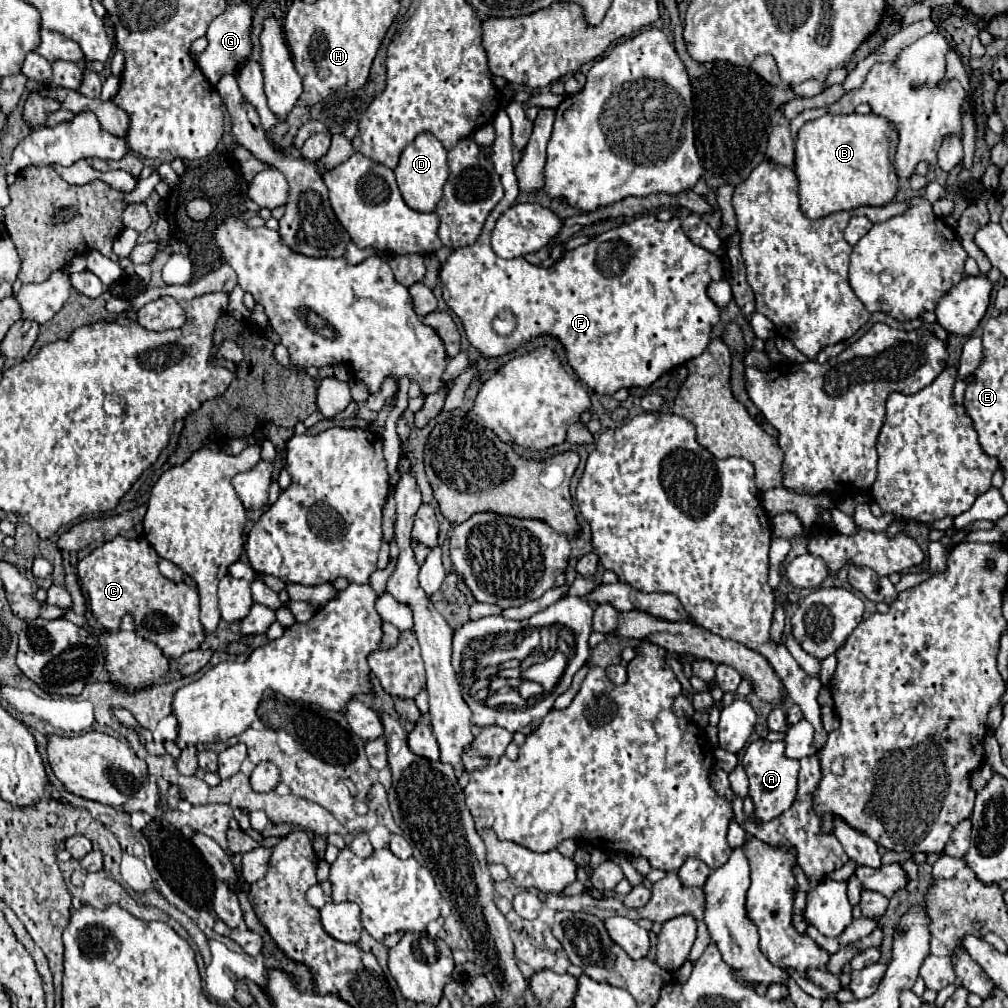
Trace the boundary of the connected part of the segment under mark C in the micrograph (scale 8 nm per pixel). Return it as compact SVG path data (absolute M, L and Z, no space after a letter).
M115 537L91 555L79 561L77 571L81 587L89 593L91 611L105 629L117 629L125 613L135 617L139 635L157 643L167 657L179 659L183 653L197 649L205 639L199 623L199 593L185 581L169 581L159 571L159 553L145 537Z

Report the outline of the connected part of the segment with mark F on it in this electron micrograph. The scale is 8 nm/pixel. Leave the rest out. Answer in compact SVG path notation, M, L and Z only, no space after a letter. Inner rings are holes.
M503 109L497 113L493 125L497 139L493 143L491 161L495 165L495 171L501 175L505 195L489 213L479 239L469 247L455 249L443 263L439 275L443 285L443 299L449 309L461 319L467 341L485 357L499 357L513 351L531 337L555 335L565 345L567 361L575 369L577 377L589 389L603 395L613 395L621 387L649 387L665 371L675 369L701 355L709 345L711 327L719 321L719 307L707 297L705 289L713 279L721 279L721 261L711 251L693 245L681 231L681 221L677 217L667 223L657 221L655 217L639 217L627 225L609 229L603 235L591 239L587 245L567 251L565 259L557 261L549 269L531 265L523 257L507 261L493 253L489 234L499 215L507 211L519 195L511 159L511 121ZM501 311L511 311L517 319L517 327L509 335L511 339L497 335L491 327L493 319Z

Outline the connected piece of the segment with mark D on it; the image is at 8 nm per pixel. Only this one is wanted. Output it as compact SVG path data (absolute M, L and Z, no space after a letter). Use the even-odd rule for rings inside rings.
M421 133L401 153L399 165L395 167L395 177L397 177L397 185L401 189L401 195L403 195L405 203L415 211L429 213L429 211L435 209L435 205L443 197L443 185L449 177L447 151L439 143L439 139L435 139L435 135Z

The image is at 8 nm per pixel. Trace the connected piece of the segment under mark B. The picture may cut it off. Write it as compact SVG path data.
M825 115L813 121L807 121L795 141L795 175L799 181L799 199L801 211L807 219L821 219L835 211L853 211L859 205L887 205L897 193L897 175L893 171L893 155L897 145L897 131L893 125L869 115Z

